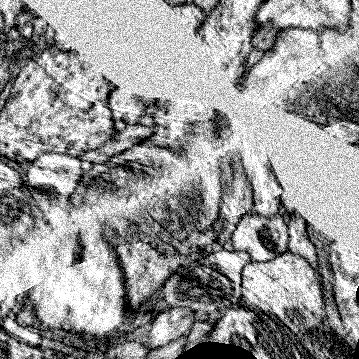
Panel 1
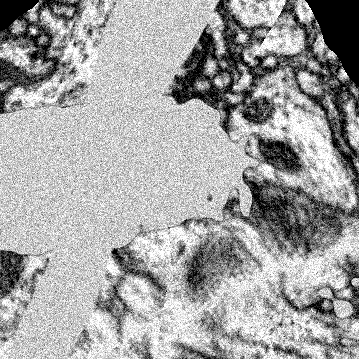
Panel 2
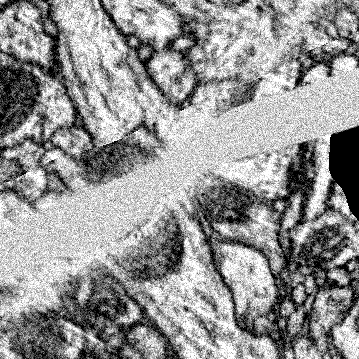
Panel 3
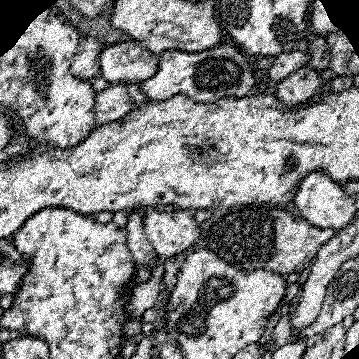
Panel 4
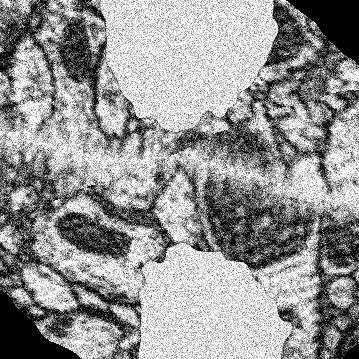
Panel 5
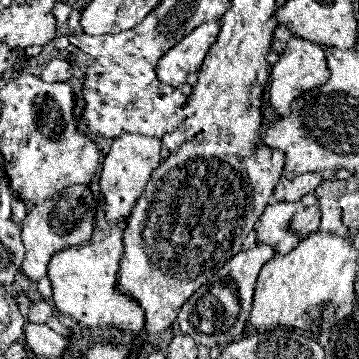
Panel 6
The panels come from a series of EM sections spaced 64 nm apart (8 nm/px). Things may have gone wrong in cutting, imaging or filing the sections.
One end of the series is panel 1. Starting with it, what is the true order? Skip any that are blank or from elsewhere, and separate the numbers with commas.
1, 6, 5, 3, 2, 4

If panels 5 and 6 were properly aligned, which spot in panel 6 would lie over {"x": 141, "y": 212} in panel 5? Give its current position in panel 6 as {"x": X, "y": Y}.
{"x": 106, "y": 130}

